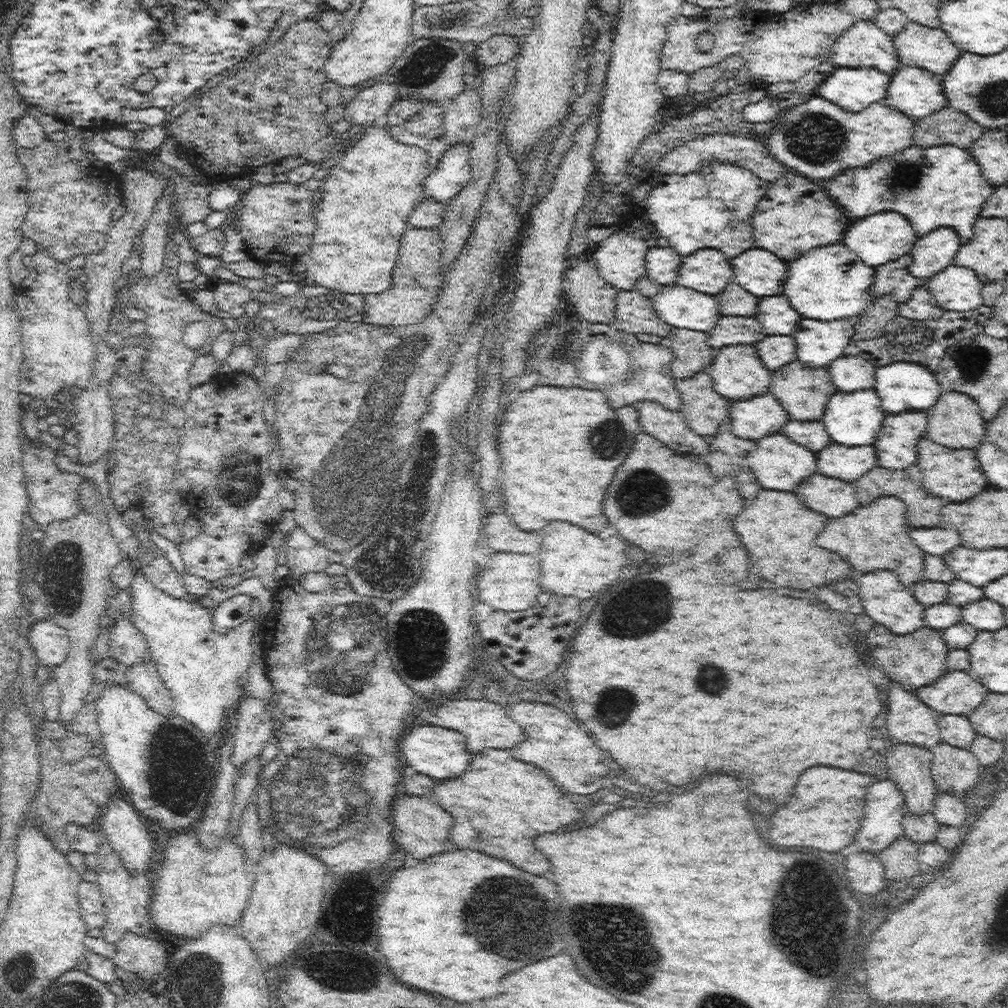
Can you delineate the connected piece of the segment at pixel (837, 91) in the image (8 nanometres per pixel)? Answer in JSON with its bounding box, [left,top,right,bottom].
[816,69,892,113]

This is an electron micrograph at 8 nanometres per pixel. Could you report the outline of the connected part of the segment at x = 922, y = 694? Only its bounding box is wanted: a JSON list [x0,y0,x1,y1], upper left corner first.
[917,672,988,717]

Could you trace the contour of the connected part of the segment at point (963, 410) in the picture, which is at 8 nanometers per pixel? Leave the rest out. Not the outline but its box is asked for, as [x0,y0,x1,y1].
[927,392,986,448]

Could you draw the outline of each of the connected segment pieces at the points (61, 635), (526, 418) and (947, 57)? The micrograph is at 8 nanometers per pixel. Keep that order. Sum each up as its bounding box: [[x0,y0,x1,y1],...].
[[29,619,71,669],[498,386,643,532],[893,23,961,75]]

